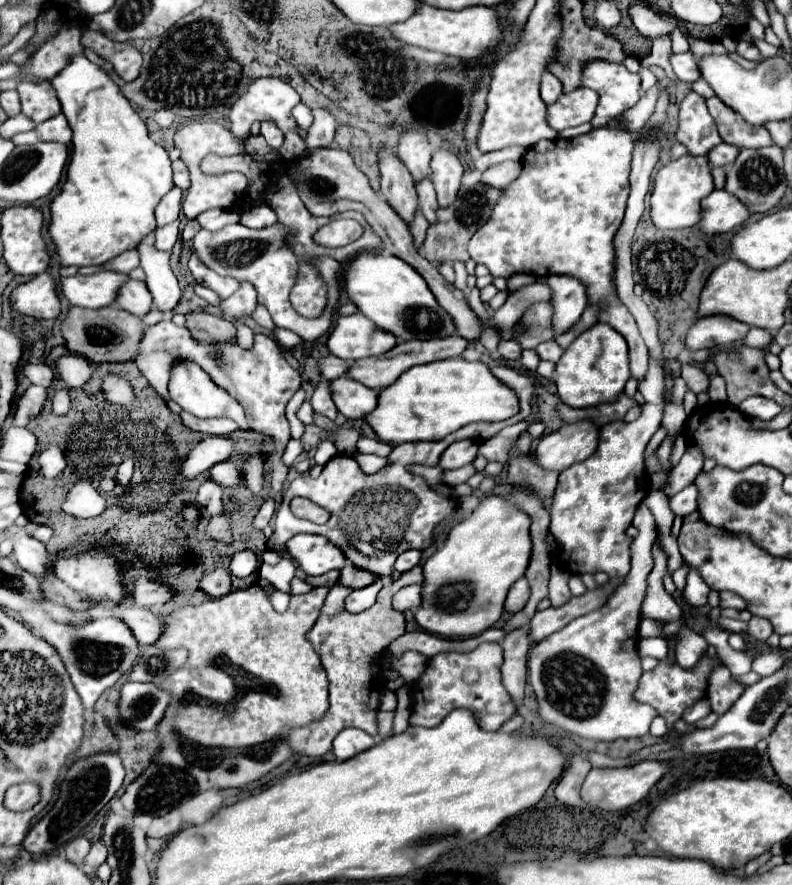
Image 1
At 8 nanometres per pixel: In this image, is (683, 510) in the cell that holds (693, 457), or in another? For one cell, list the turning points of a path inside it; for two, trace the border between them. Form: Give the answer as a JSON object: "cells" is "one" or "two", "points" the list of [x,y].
{"cells":"two","points":[[669,498],[676,495],[676,493],[682,491],[682,489],[688,487],[688,485],[693,484]]}

